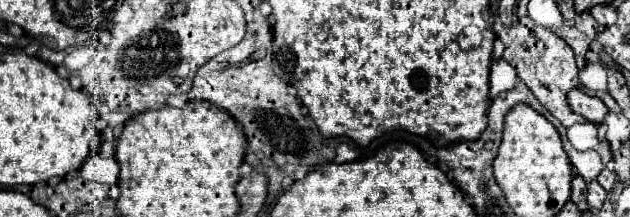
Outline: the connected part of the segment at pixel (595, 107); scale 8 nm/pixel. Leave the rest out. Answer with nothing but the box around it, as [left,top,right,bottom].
[568,88,608,124]

